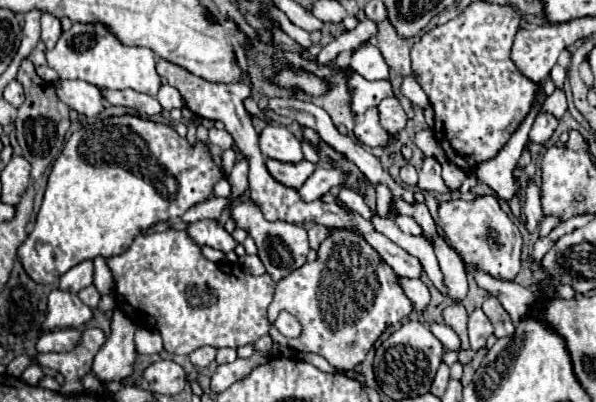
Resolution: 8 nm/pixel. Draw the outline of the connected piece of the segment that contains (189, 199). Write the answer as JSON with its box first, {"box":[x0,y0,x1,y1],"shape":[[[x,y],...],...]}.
{"box":[18,114,220,284],"shape":[[[124,114],[102,118],[70,136],[62,154],[52,166],[44,202],[34,230],[18,248],[18,258],[26,274],[38,284],[54,284],[72,266],[94,260],[96,256],[112,258],[130,248],[136,236],[144,234],[158,222],[178,220],[188,208],[214,198],[214,186],[220,182],[220,168],[214,164],[204,142],[188,144],[172,126],[148,118]]]}

